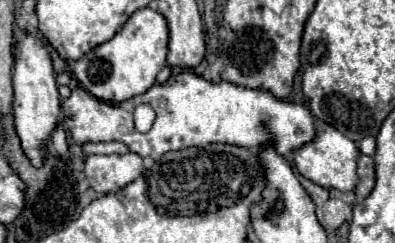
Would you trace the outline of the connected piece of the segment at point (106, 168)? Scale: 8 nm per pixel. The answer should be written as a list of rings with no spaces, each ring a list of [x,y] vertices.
[[[128,152],[124,156],[120,154],[86,156],[86,164],[84,164],[84,174],[90,186],[102,194],[122,190],[132,180],[136,180],[142,172],[144,172],[142,158],[134,152]]]

